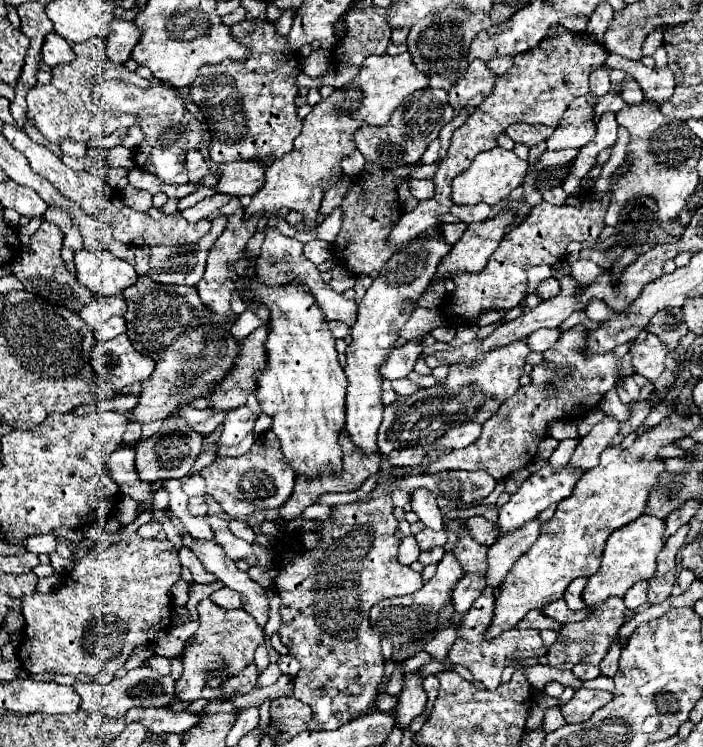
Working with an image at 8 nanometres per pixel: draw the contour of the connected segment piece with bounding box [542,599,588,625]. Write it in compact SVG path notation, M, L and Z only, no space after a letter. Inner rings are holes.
M558 599L558 601L552 601L550 605L542 607L542 613L546 617L550 617L550 619L554 619L554 621L558 621L558 623L564 625L564 623L572 623L572 621L582 621L588 611L586 609L572 611L572 609L568 609L568 605L566 605L564 599Z

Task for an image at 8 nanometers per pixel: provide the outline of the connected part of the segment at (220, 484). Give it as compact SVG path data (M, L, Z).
M272 431L258 435L248 453L218 459L200 473L206 479L206 493L214 497L230 517L236 519L262 509L278 509L294 491L294 473L288 465L284 465L284 457L280 457L280 441L276 441Z

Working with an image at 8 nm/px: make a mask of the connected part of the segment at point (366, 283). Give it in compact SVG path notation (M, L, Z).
M358 275L356 277L354 291L356 293L355 302L359 304L362 301L362 298L365 295L365 292L373 283L372 278L369 275Z

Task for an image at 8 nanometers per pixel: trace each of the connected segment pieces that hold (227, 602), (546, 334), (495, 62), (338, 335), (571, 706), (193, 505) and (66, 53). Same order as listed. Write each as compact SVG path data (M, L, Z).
M222 587L222 589L214 591L214 593L210 595L210 599L212 599L218 607L224 607L224 609L238 609L238 607L242 607L242 597L240 597L240 593L236 593L236 591L228 589L228 587Z
M538 329L532 335L528 335L526 345L530 351L546 351L550 349L550 345L556 341L556 337L560 337L560 329Z
M506 55L506 57L496 57L496 59L492 59L492 61L488 61L486 65L496 73L496 75L502 75L506 69L510 69L510 65L512 65L512 57L510 55Z
M330 321L328 327L330 327L335 339L344 339L351 333L351 328L342 321Z
M576 689L574 697L562 707L562 715L566 723L580 723L580 721L586 721L596 709L604 707L608 701L612 701L610 691Z
M192 497L188 509L190 509L190 513L192 513L194 517L204 517L204 515L206 515L206 509L208 509L206 499L204 499L204 497Z
M50 31L46 35L46 39L44 39L44 45L42 45L42 59L50 67L56 67L56 65L70 63L74 59L74 51L72 51L72 47L60 35Z

